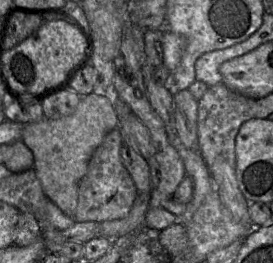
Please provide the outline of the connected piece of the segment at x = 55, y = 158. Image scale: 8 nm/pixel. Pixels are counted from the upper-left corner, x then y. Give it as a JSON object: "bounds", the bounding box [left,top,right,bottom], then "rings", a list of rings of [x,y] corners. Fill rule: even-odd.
{"bounds":[22,91,117,217],"rings":[[[100,91],[82,96],[74,113],[69,116],[24,124],[22,140],[34,155],[34,169],[44,193],[65,214],[74,217],[79,182],[87,172],[90,158],[105,136],[117,127],[113,96]]]}

